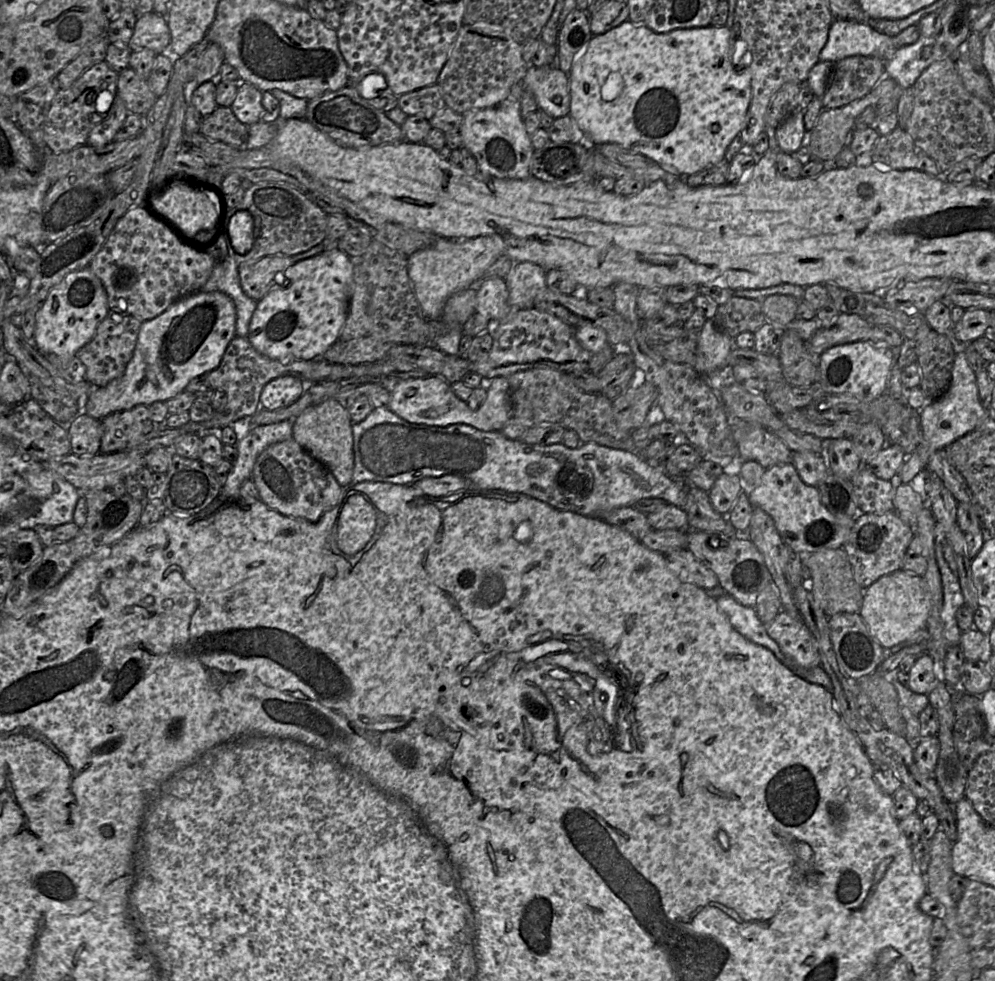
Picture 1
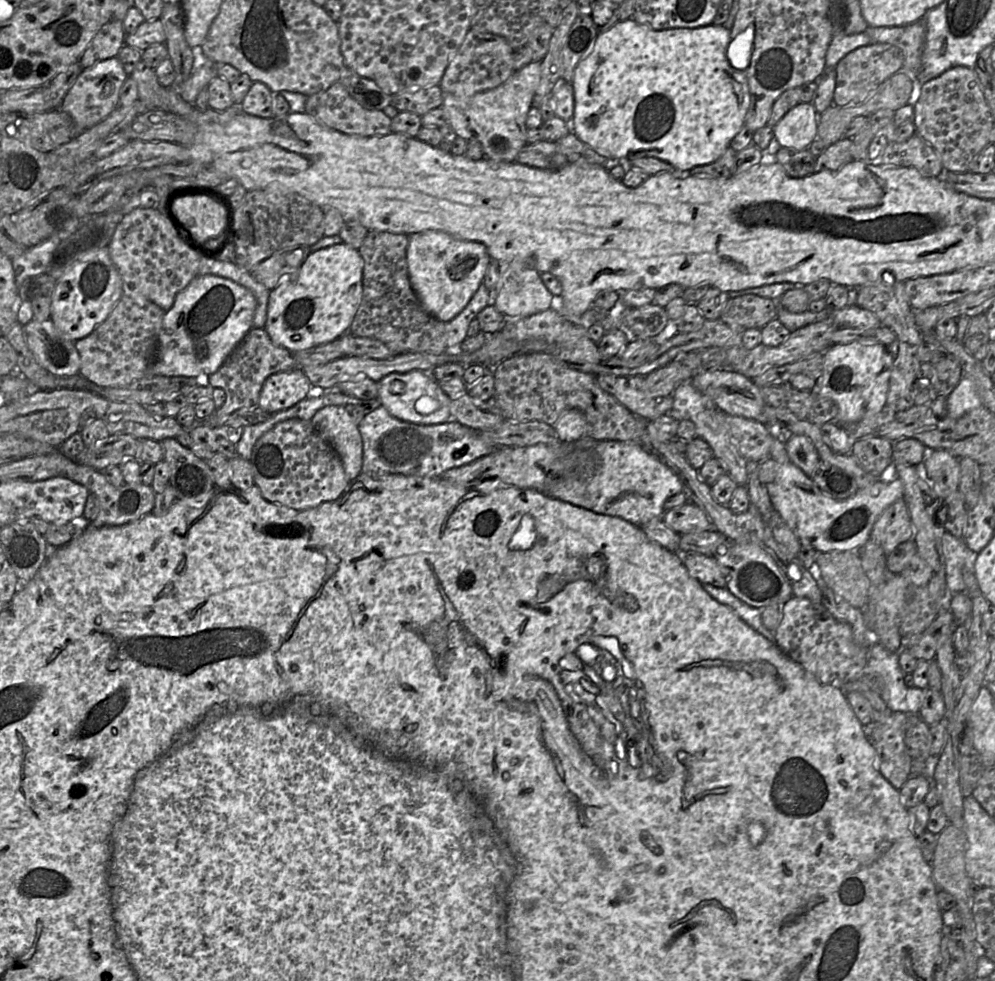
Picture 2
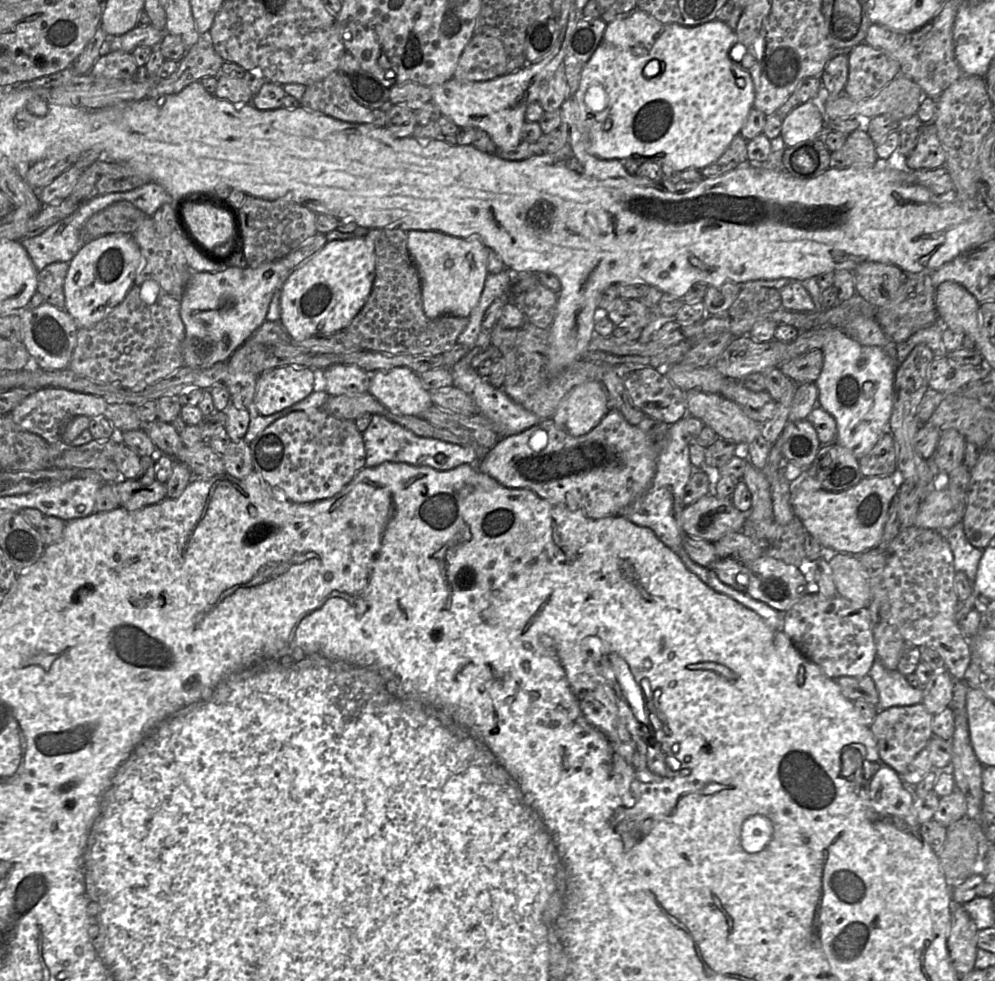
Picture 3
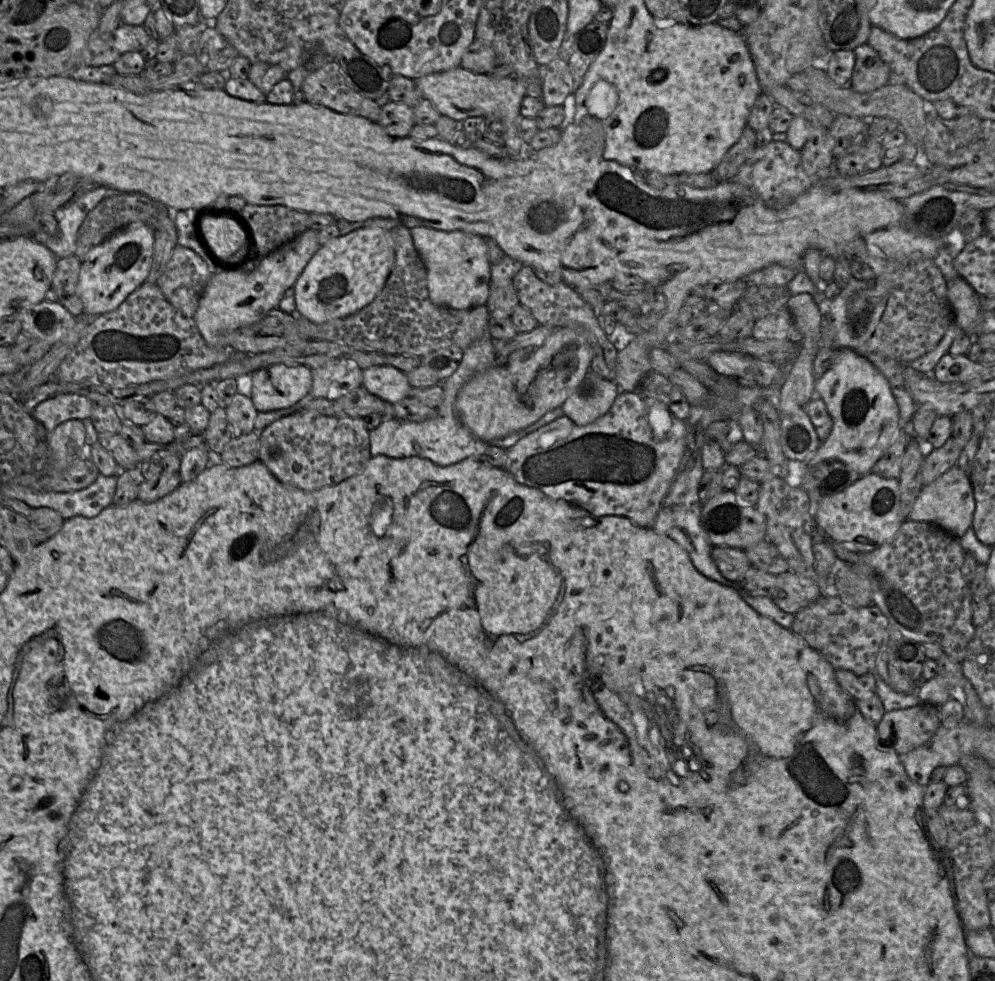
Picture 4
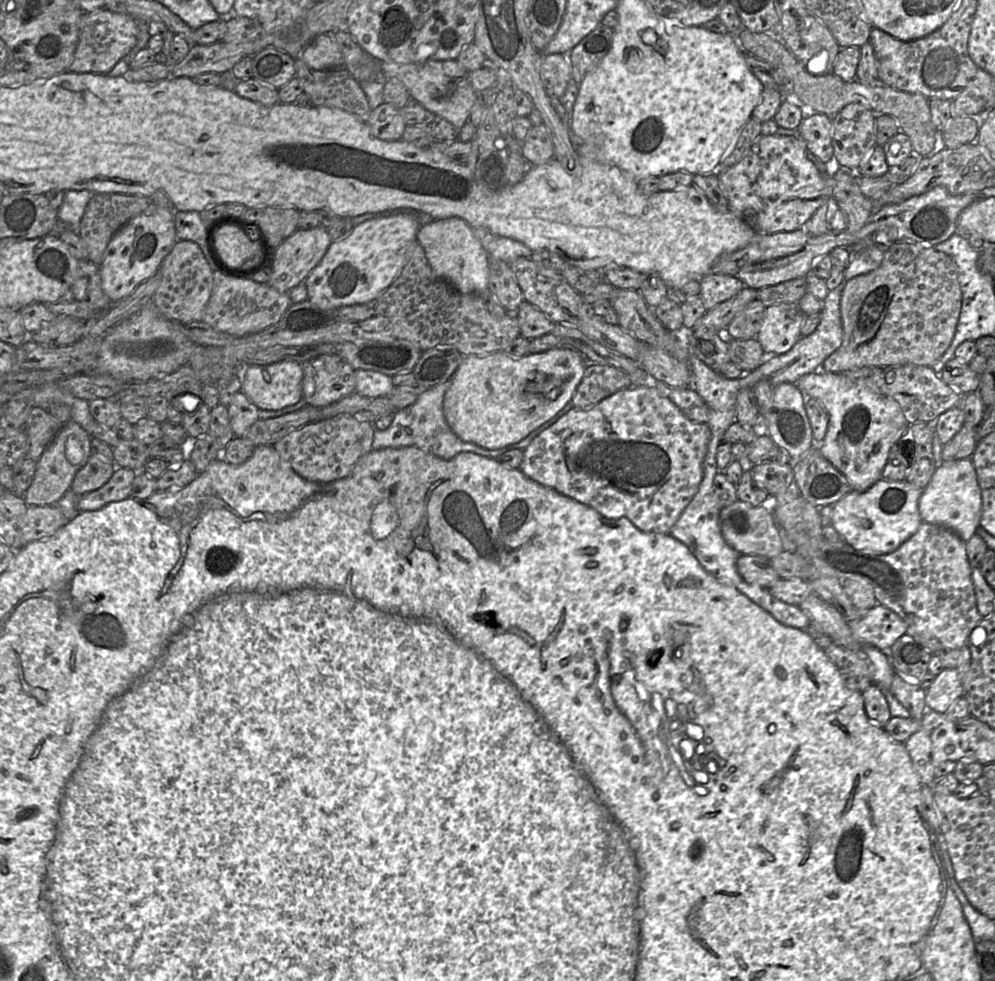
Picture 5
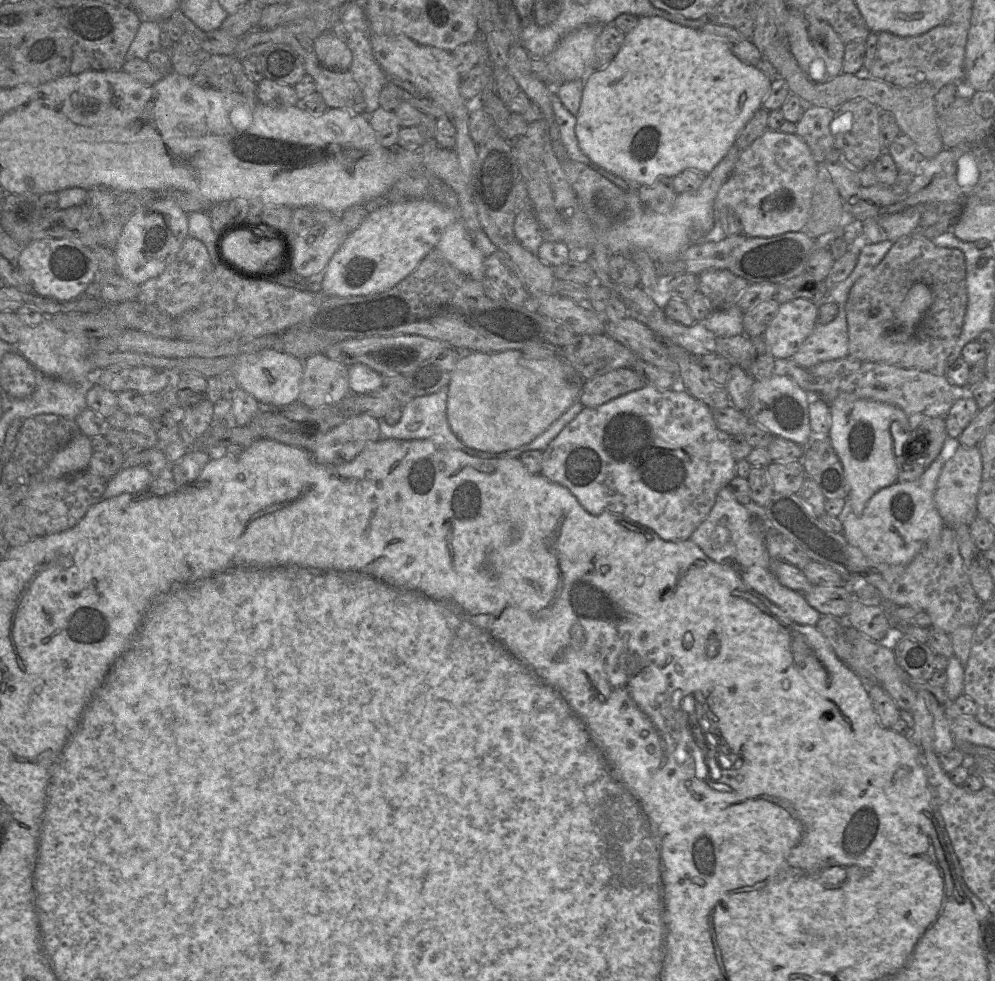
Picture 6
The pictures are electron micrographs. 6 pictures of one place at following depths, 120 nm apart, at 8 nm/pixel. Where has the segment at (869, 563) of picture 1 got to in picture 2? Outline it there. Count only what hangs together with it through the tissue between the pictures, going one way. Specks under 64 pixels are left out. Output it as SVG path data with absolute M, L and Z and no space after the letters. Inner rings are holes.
M904 497L881 513L872 528L869 540L880 544L886 556L900 544L914 540L913 523Z

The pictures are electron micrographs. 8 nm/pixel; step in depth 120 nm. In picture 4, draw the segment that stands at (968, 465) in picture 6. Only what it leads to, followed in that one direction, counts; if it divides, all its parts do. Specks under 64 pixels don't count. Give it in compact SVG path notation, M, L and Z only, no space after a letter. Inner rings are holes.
M955 465L932 483L923 486L909 519L934 524L954 537L960 538L972 526L974 511L975 499L970 476Z

